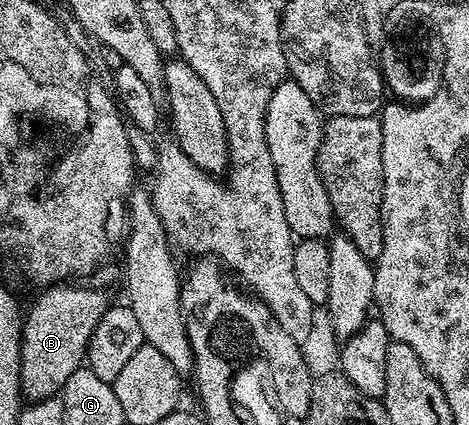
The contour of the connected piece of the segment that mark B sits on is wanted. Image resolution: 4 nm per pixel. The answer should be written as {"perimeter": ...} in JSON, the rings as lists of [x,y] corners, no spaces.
{"perimeter":[[[59,285],[52,295],[43,295],[21,319],[19,337],[19,390],[28,400],[60,394],[78,367],[84,366],[87,346],[101,317],[109,306],[107,295],[99,287]]]}

